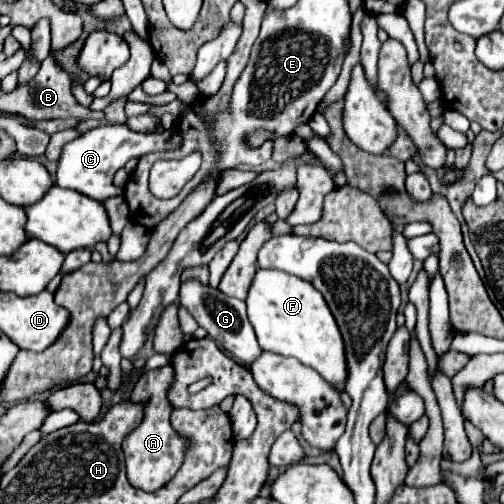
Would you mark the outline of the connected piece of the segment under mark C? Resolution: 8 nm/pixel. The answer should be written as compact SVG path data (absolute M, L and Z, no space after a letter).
M106 124L92 128L80 138L68 142L62 148L60 160L58 160L58 172L56 172L56 184L62 188L78 190L90 198L106 200L108 196L120 194L120 190L112 184L112 176L118 168L122 168L132 156L142 156L148 152L160 152L160 150L178 150L182 146L182 138L178 138L176 130L164 130L164 132L146 132L138 134L130 130L126 124Z

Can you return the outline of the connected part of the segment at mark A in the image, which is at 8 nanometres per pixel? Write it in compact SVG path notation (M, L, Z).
M162 366L156 370L148 370L136 384L132 398L134 402L146 402L146 412L144 412L144 420L142 424L124 438L122 442L122 450L126 456L126 470L128 470L128 480L134 488L140 488L144 492L154 492L158 488L162 488L180 468L180 464L184 462L186 456L186 440L178 436L178 432L172 430L170 424L170 412L174 410L170 406L170 400L166 400L170 382L174 382L174 368Z

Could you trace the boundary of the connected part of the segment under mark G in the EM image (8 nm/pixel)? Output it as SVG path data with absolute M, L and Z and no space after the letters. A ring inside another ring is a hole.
M188 278L180 284L180 306L184 306L194 316L194 320L208 332L208 336L214 338L240 364L248 366L260 354L260 346L254 338L254 328L250 326L250 320L246 316L244 300L216 292L196 278Z

